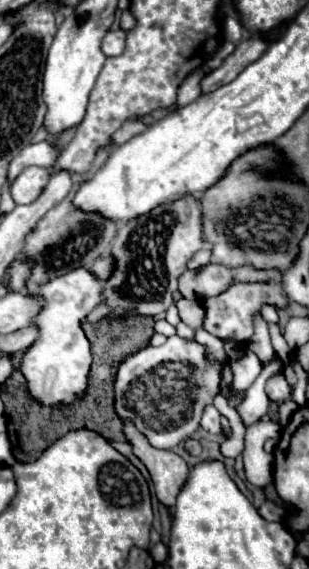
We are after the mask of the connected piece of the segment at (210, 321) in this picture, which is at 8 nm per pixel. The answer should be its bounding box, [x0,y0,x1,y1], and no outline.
[203,281,291,343]

